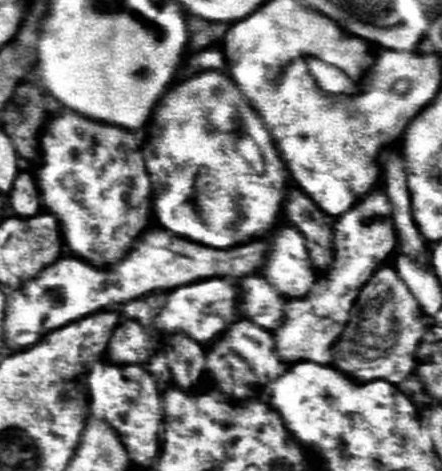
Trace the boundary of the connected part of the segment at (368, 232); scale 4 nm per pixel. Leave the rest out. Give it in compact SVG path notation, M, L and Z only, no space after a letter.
M377 195L367 196L347 214L339 217L337 226L335 225L337 253L333 256L333 269L330 270L329 277L322 284L320 281L309 295L294 299L284 309L284 320L275 332L275 352L289 366L334 363L337 343L358 311L357 299L360 298L365 283L380 270L381 264L392 258L393 251L398 251L392 204L384 195Z

